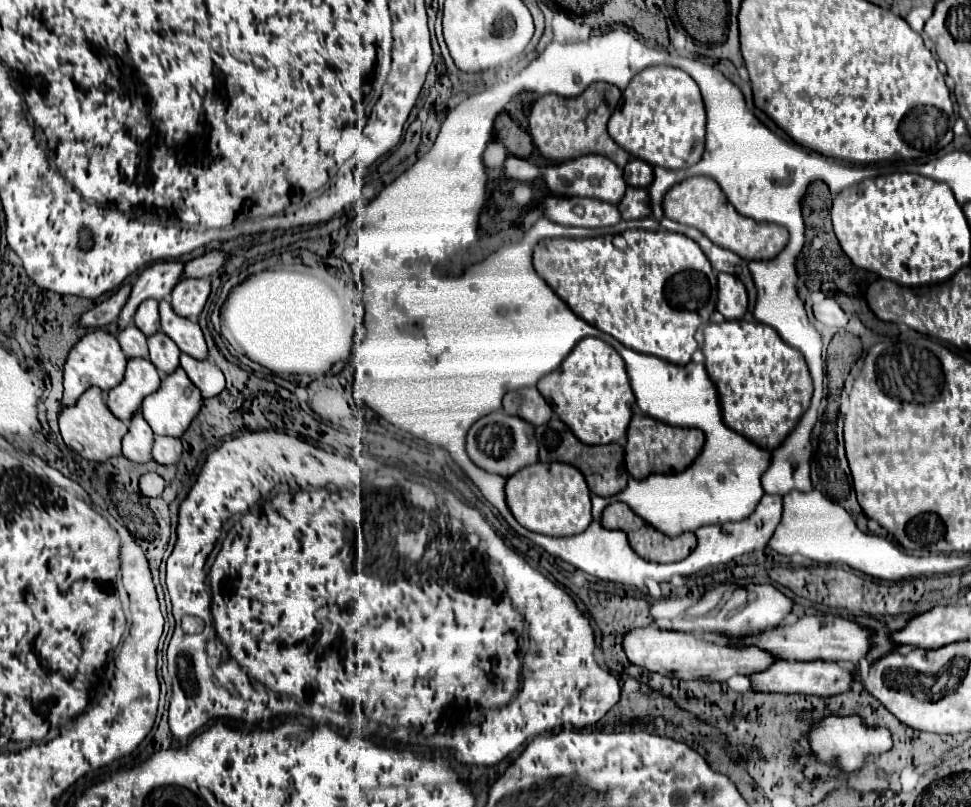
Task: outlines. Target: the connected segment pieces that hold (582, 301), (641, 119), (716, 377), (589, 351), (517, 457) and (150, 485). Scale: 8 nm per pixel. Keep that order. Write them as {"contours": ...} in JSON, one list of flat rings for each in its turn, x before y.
{"contours":[[[625,230,623,238,627,242,625,250,615,248,611,234,581,240,541,240,533,252,533,266,555,294,591,326,611,334,621,344,631,346,631,350,639,350,641,354,655,354,657,358,667,358,667,362,675,364,689,362,691,354,697,350,695,332,703,320,709,320,717,300,717,276,707,262,707,256,691,238,667,230]],[[649,66,623,90,621,106,609,118,609,136,651,166,689,168,701,160,705,150,705,106,695,80,673,66]],[[725,320,723,324,707,324,703,354,705,354,707,374,715,382,715,388,719,394,723,422,731,430,755,442,757,446,765,450,775,450,809,408,813,382,811,382,803,354,783,344,779,334,775,334,771,326,761,324,761,322,745,322,745,320]],[[583,338,557,370,537,382,537,390,581,442,609,444,627,434,635,396,623,358,599,338]],[[501,412,487,414,471,426,467,434,467,454,479,468,509,478,523,466,537,462,537,440,533,426,521,418,505,416]],[[145,474,145,476,141,476,141,480,139,480,139,490,141,490,141,494,147,496,147,498,157,498,157,496,161,496,163,488,165,488,165,480,163,480,159,474]]]}

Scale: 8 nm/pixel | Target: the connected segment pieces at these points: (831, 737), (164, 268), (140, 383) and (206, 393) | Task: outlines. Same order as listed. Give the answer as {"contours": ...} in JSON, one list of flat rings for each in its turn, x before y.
{"contours":[[[829,716,821,722,815,722,809,734,809,742,813,746,815,756,821,762,835,762,843,772,853,772,865,764,865,754,881,754,891,748,891,732,885,728,869,728,857,716]],[[155,262,145,268,131,286,131,294,117,320,117,330,123,330,133,322,133,316,141,302,149,298,161,302,165,296,169,296,179,282,179,270,183,270,181,262]],[[135,358,135,362,127,362,123,382,115,390,109,390,105,404,115,418,129,422,139,412,143,398,159,390,159,382,155,366,145,358]],[[181,354,181,368,191,378,191,382,201,390,203,398,213,398,225,388,223,372,207,362,195,362,193,358,187,358,187,354]]]}

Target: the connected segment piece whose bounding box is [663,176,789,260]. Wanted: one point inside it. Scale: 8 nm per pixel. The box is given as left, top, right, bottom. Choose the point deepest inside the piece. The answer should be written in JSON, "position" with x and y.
{"position":[698,201]}

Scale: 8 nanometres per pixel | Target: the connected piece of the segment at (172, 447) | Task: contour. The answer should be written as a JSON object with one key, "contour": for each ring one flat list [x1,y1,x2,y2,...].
{"contour":[[155,436,153,444,153,460,161,466,177,464,181,458,181,440,177,438,159,438]]}

